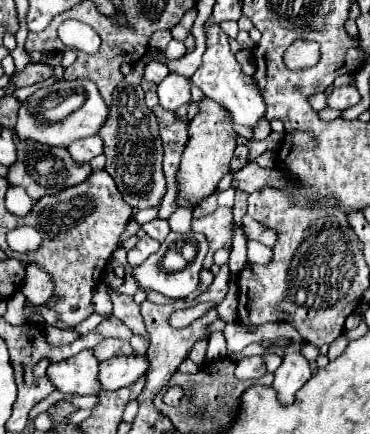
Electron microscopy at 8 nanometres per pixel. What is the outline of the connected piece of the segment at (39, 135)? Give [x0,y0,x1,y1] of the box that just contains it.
[17,79,107,147]

